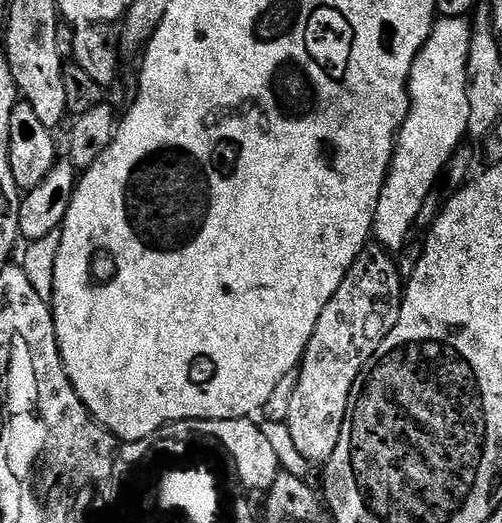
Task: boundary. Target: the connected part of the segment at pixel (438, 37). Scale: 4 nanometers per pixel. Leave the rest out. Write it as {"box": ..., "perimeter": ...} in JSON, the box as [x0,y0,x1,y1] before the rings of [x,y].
{"box":[372,17,471,251],"perimeter":[[[441,17],[434,24],[431,35],[425,46],[417,53],[415,63],[409,76],[409,114],[397,132],[393,161],[389,165],[389,173],[383,183],[383,191],[379,195],[379,203],[373,220],[372,236],[376,244],[386,251],[401,249],[409,232],[414,232],[417,216],[423,208],[423,199],[431,191],[435,179],[443,171],[447,159],[462,144],[461,136],[468,134],[467,127],[467,55],[469,54],[469,35],[471,29],[465,17]]]}

